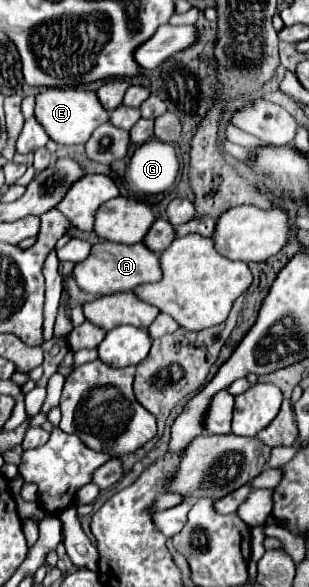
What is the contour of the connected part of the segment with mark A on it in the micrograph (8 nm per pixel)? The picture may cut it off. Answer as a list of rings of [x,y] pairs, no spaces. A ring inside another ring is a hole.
[[[96,243],[92,245],[90,255],[74,265],[72,277],[76,279],[78,287],[86,293],[94,295],[110,295],[110,293],[120,293],[120,291],[132,291],[134,287],[142,283],[154,283],[162,279],[160,271],[160,261],[158,255],[146,249],[142,243],[134,245],[120,245],[120,243]]]

